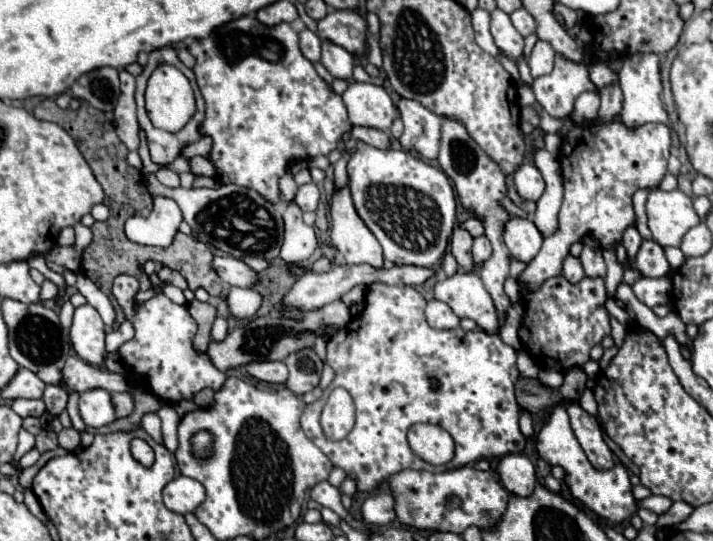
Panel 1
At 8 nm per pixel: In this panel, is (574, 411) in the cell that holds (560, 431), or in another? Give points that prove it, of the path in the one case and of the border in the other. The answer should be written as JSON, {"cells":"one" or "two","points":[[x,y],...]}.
{"cells":"two","points":[[566,404],[566,410],[570,417],[569,423],[571,423],[572,430],[582,450],[586,453],[590,464],[598,470],[609,470],[618,462]]}

